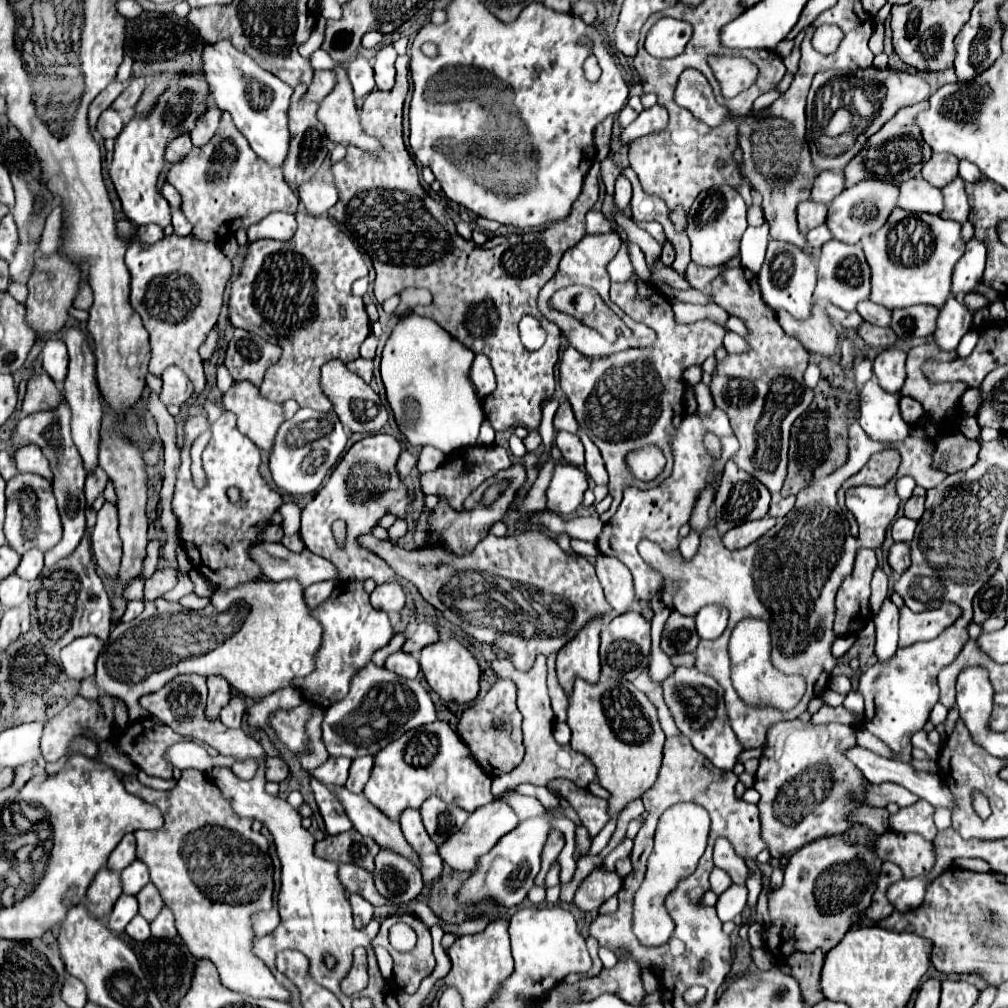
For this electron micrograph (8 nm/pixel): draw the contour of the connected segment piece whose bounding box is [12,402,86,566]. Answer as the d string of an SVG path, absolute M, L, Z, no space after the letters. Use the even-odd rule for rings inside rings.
M66 402L62 406L58 406L56 410L24 416L16 424L16 430L14 430L14 436L12 436L12 456L18 448L22 448L26 444L40 444L40 450L48 458L50 468L54 472L54 496L58 500L58 510L60 510L60 516L62 516L64 536L54 548L50 548L46 552L46 566L52 566L62 556L68 556L70 552L74 552L74 548L80 544L80 540L86 532L86 518L84 518L84 508L86 508L84 480L86 480L86 472L84 472L84 466L82 466L82 458L80 458L80 454L78 454L78 450L72 442L72 436L70 436L70 408L66 406Z

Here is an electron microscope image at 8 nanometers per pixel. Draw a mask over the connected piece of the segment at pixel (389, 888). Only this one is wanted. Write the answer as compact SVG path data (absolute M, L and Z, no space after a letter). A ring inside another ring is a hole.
M380 850L376 856L374 884L386 900L394 904L406 904L416 900L424 888L420 870L400 854L392 850Z

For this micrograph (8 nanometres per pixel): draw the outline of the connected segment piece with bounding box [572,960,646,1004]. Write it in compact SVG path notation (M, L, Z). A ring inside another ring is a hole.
M634 960L618 962L614 968L604 968L598 976L582 978L572 986L581 996L581 1000L586 1002L598 998L604 992L618 994L628 1004L640 1004L646 996L640 980L640 966Z

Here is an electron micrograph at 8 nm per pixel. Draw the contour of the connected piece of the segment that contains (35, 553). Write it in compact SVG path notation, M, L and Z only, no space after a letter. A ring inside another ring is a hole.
M30 550L22 556L20 568L16 570L16 574L24 580L36 580L40 576L42 568L44 568L44 554L40 550Z

